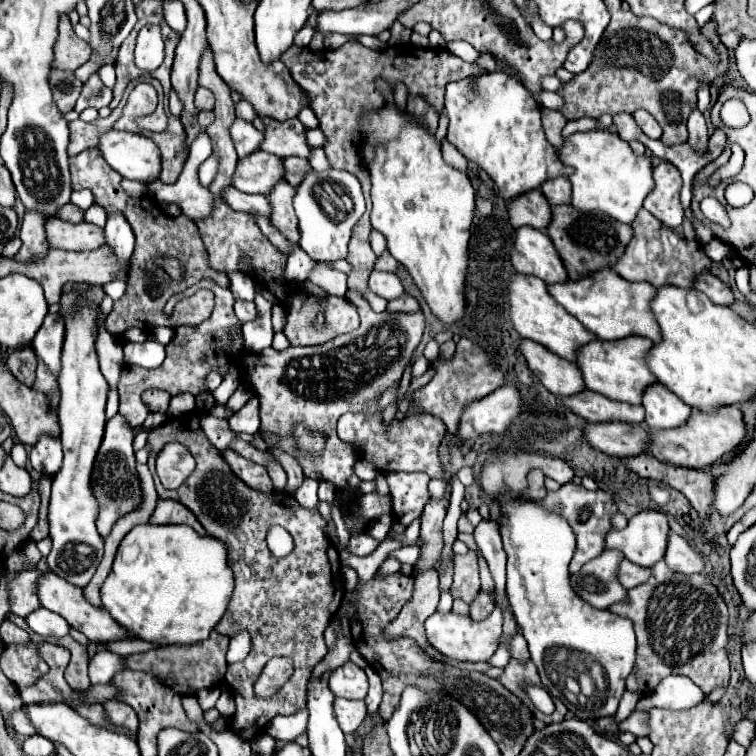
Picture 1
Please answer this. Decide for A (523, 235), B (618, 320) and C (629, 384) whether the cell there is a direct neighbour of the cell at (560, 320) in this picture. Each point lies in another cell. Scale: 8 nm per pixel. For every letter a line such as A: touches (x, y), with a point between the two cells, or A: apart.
A: touches (532, 275)
B: touches (569, 313)
C: touches (580, 345)

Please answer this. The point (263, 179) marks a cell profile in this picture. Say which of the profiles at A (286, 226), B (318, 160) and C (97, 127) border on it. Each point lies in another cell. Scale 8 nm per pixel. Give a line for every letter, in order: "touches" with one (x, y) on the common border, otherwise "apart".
A: touches (274, 185)
B: apart
C: apart

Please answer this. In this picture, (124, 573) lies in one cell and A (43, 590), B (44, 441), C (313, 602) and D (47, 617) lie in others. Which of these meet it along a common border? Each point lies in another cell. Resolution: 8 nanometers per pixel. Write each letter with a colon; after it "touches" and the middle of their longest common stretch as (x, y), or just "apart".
A: touches (115, 620)
B: apart
C: touches (232, 574)
D: apart

